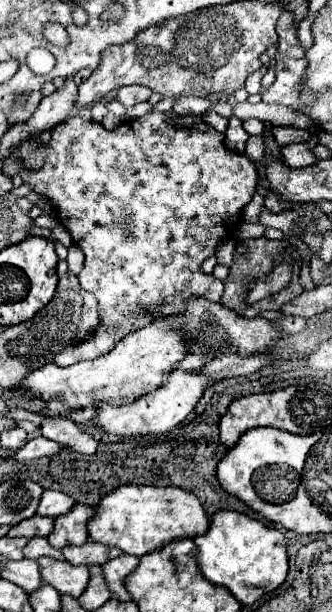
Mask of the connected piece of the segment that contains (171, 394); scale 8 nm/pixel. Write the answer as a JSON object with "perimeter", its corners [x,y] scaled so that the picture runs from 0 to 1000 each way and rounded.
{"perimeter":[[[524,606],[488,623],[488,629],[470,639],[440,642],[440,645],[404,652],[398,658],[380,658],[361,665],[307,658],[289,668],[289,678],[277,681],[277,694],[313,701],[331,711],[355,711],[355,714],[500,708],[566,681],[566,675],[584,668],[584,662],[596,658],[596,652],[608,649],[608,642],[627,629],[639,629],[639,623],[627,616],[566,609],[566,606]]]}

